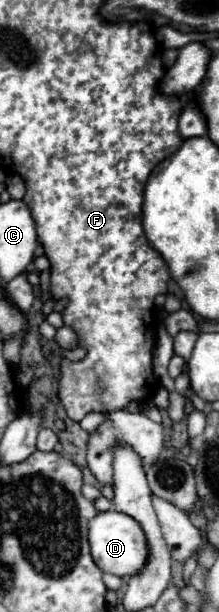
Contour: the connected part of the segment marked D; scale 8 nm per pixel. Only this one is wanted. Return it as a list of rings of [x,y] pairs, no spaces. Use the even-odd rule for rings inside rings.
[[[113,509],[97,513],[89,521],[89,545],[91,545],[91,555],[95,565],[111,575],[131,577],[139,573],[139,569],[143,569],[147,561],[147,541],[141,525],[135,519],[127,517],[125,513],[117,513]]]

